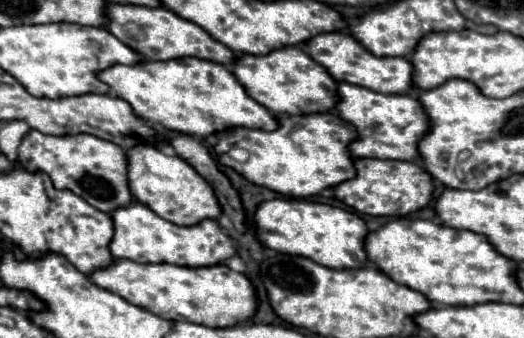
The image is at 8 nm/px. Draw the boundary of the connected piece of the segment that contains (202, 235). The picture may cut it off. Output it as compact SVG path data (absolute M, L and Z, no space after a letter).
M132 200L128 206L116 208L110 212L114 222L114 236L110 242L110 252L114 258L128 258L142 264L168 262L178 266L214 266L226 258L236 256L236 248L232 240L220 230L216 220L202 220L194 226L176 226L158 214L154 214L148 206Z

